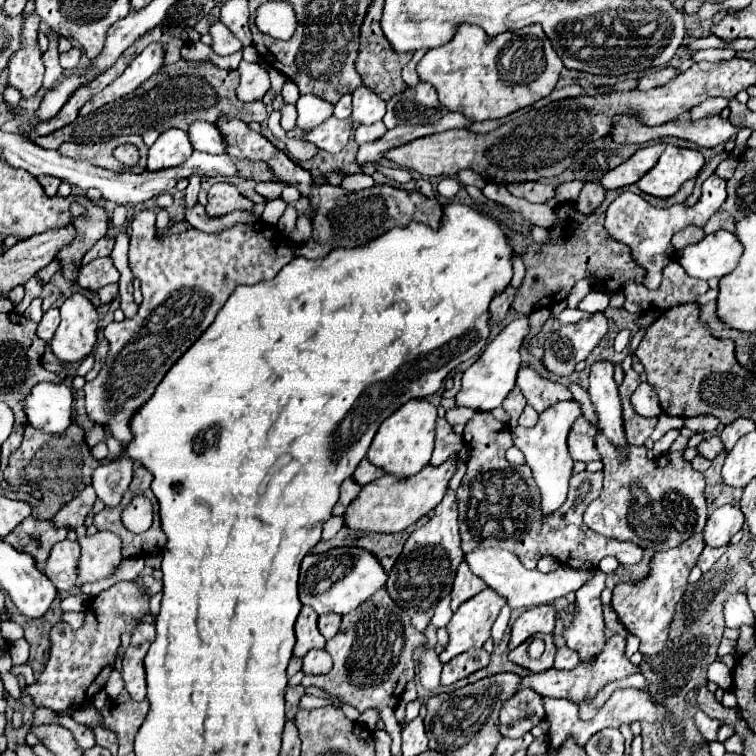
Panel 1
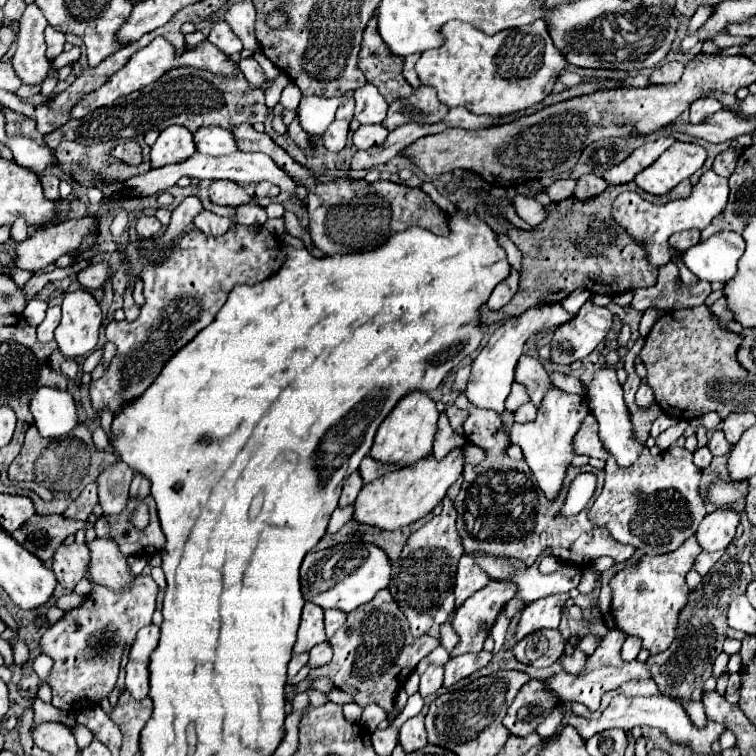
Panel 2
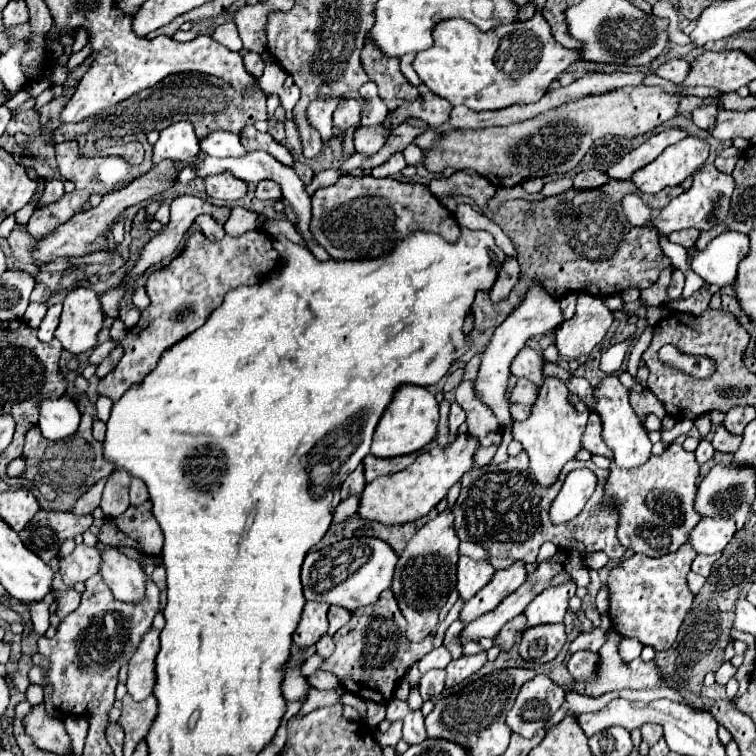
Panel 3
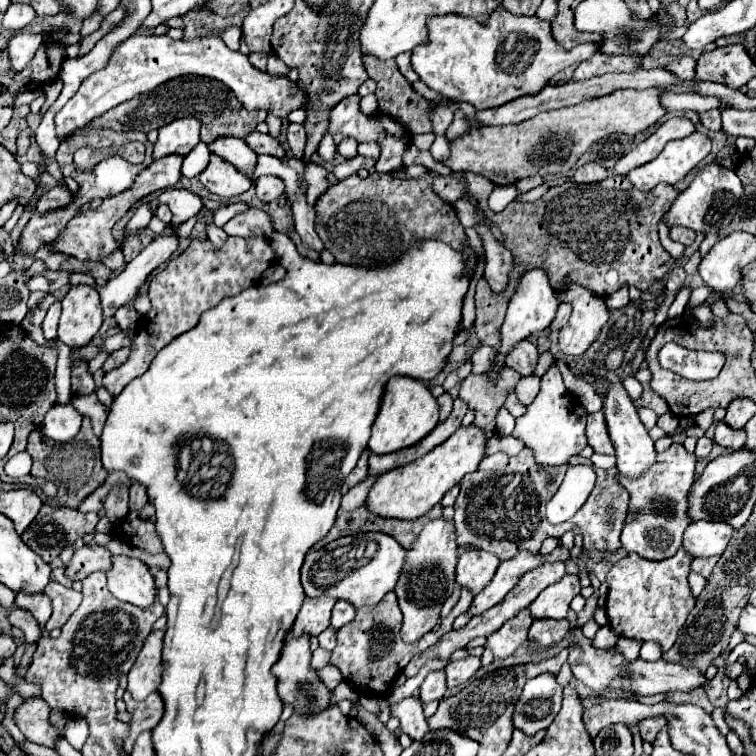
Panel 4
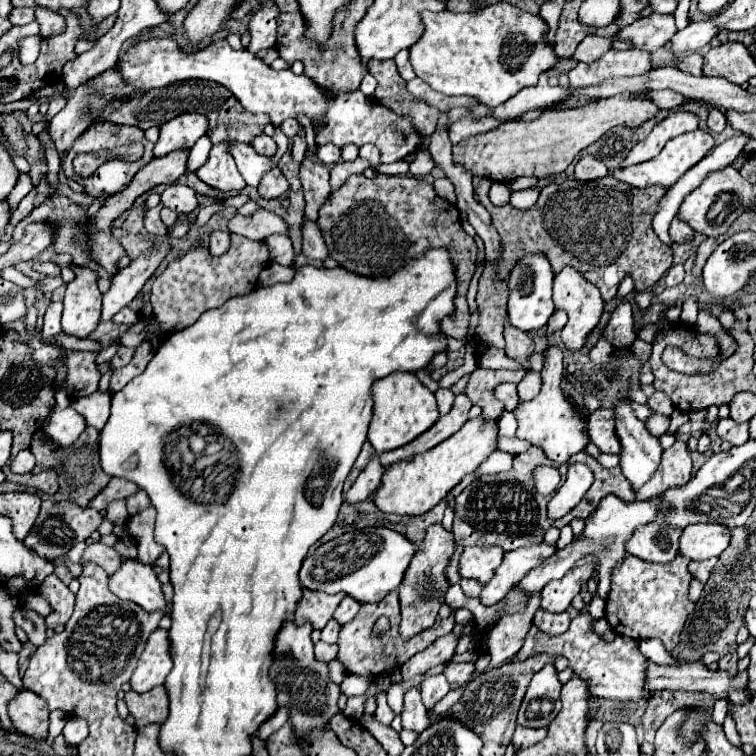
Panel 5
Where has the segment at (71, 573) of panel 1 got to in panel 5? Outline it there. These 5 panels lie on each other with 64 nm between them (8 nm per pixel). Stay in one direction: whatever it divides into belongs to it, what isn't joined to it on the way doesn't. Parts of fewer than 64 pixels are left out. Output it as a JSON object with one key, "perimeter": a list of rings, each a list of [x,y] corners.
{"perimeter":[[[100,542],[88,544],[86,550],[82,552],[82,566],[88,564],[88,562],[92,562],[92,564],[104,568],[108,574],[116,572],[116,568],[120,568],[120,560],[124,560],[124,558],[120,554],[116,554],[114,548],[104,546]]]}

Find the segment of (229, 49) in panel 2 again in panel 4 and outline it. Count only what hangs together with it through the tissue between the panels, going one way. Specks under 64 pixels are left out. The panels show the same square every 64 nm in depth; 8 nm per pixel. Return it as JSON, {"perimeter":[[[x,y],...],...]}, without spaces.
{"perimeter":[[[228,26],[228,28],[220,34],[220,38],[224,40],[224,44],[226,44],[230,50],[238,50],[238,48],[240,48],[240,36],[242,36],[242,32],[240,32],[238,26]]]}

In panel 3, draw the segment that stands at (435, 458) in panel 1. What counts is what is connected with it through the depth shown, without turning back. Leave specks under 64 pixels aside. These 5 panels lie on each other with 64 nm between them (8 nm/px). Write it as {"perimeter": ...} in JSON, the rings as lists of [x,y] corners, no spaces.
{"perimeter":[[[442,400],[442,404],[440,404],[440,424],[438,424],[438,436],[436,436],[436,442],[438,442],[440,448],[446,448],[448,444],[452,444],[456,440],[456,436],[448,432],[448,410],[450,410],[450,402]]]}

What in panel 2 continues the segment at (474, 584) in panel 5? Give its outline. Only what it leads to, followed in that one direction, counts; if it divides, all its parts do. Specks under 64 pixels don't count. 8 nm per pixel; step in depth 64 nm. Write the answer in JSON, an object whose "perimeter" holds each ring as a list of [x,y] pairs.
{"perimeter":[[[384,588],[380,590],[368,604],[362,604],[360,608],[352,610],[344,622],[344,626],[328,640],[328,644],[334,650],[332,664],[310,670],[308,680],[314,678],[330,678],[332,684],[346,694],[352,696],[352,700],[366,708],[368,704],[378,704],[388,714],[388,724],[392,722],[392,708],[396,702],[398,692],[406,684],[408,676],[414,672],[418,662],[428,656],[440,642],[428,634],[414,638],[410,634],[410,626],[390,592]]]}

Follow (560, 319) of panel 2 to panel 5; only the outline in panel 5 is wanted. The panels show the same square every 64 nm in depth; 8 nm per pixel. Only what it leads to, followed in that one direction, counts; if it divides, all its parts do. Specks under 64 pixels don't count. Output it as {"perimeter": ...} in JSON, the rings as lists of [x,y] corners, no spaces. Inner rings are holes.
{"perimeter":[[[526,256],[520,264],[510,274],[510,298],[508,298],[508,322],[510,326],[522,330],[522,332],[532,332],[550,320],[554,314],[554,302],[552,302],[552,266],[548,264],[546,256]],[[502,412],[502,416],[498,418],[498,432],[502,434],[502,436],[508,436],[508,438],[512,438],[514,434],[516,434],[516,418],[514,418],[514,414],[512,412]]]}

